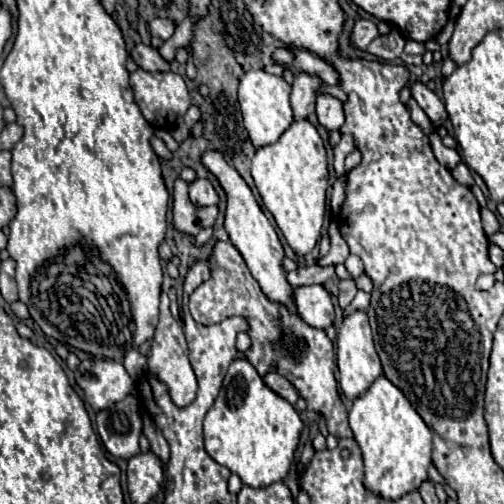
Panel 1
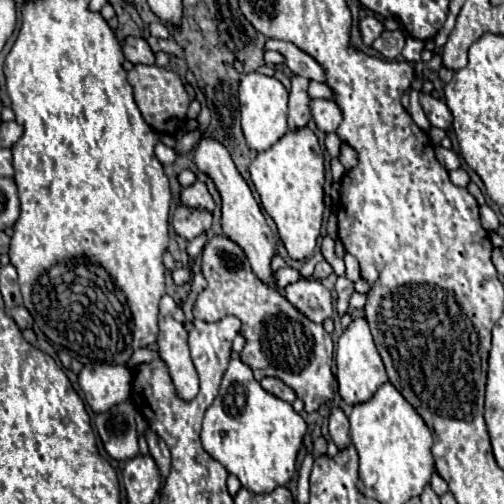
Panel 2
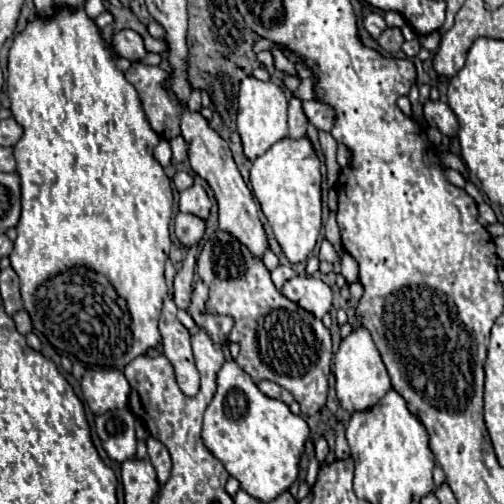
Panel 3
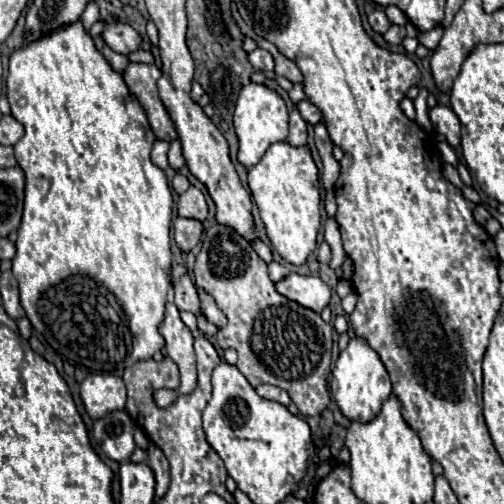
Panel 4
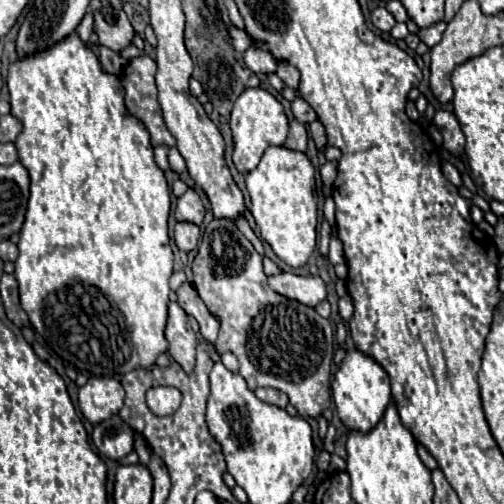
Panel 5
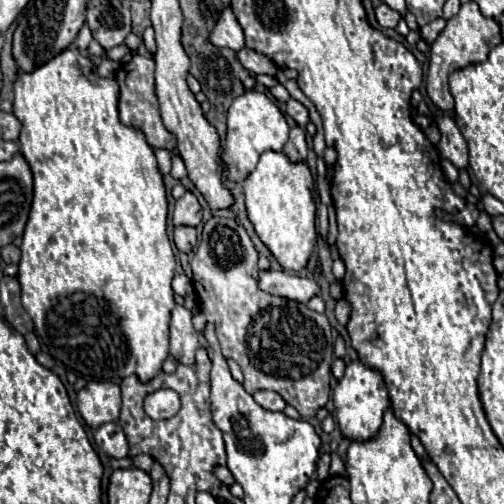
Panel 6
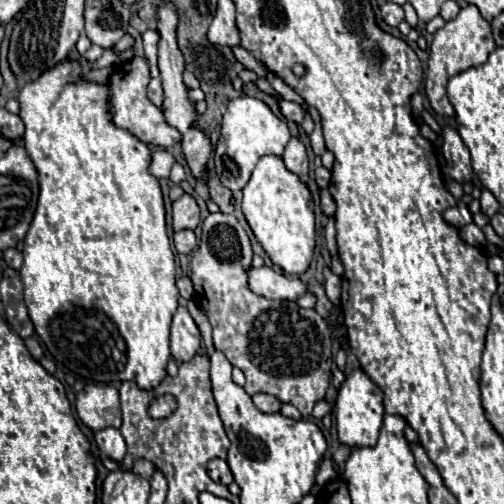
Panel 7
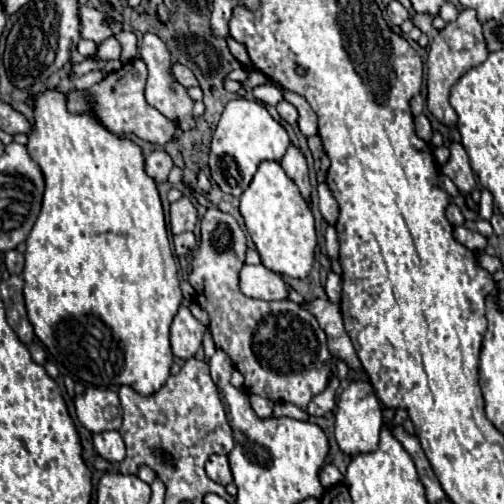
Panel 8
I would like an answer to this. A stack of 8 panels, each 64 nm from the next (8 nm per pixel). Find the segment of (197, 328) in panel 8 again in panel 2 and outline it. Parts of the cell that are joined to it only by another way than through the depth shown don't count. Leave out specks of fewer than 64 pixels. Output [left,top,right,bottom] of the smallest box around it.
[158,294,198,400]

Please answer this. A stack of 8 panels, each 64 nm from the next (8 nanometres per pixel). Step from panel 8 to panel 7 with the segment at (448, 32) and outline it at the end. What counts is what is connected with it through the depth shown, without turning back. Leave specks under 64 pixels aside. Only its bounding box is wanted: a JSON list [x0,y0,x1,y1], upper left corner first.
[426,4,494,116]

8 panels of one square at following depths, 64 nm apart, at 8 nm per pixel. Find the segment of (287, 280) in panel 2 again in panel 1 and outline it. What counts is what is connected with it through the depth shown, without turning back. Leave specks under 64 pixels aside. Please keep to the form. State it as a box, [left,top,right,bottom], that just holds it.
[288,266,335,288]

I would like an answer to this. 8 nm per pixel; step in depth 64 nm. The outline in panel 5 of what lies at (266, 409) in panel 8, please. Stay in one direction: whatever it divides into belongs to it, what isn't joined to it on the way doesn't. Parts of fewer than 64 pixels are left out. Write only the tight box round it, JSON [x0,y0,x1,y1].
[254,388,288,408]

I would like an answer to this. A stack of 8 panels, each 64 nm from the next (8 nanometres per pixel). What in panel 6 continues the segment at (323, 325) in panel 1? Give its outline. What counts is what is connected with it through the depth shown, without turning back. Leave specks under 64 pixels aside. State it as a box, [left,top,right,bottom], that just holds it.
[260,270,320,302]

